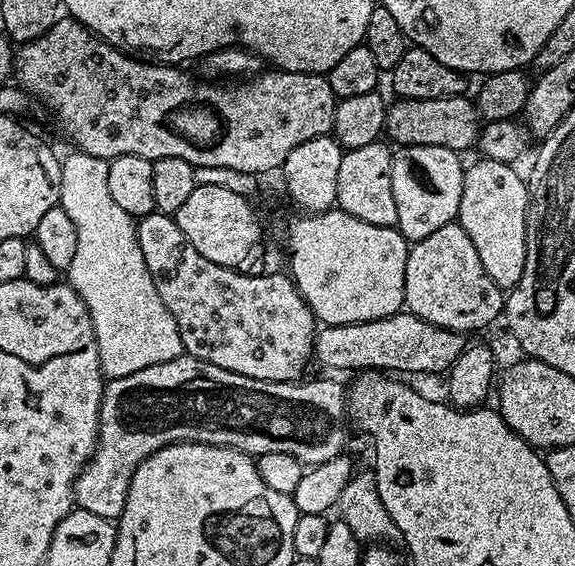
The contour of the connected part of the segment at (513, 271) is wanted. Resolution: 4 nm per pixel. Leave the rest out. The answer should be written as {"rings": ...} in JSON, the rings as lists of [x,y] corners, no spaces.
{"rings":[[[479,158],[476,164],[468,163],[463,174],[461,186],[461,204],[457,223],[469,234],[477,255],[481,258],[481,266],[485,266],[485,274],[493,278],[493,282],[504,290],[509,290],[521,282],[521,274],[525,271],[525,254],[527,253],[527,205],[529,203],[529,184],[515,173],[510,164],[502,164],[496,160]]]}

